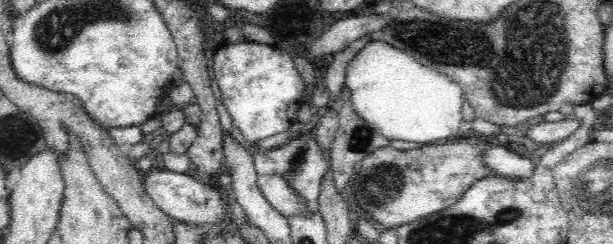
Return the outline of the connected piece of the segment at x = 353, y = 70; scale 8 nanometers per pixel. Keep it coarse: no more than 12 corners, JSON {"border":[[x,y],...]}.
{"border":[[374,37],[346,66],[387,140],[461,130],[460,86]]}

